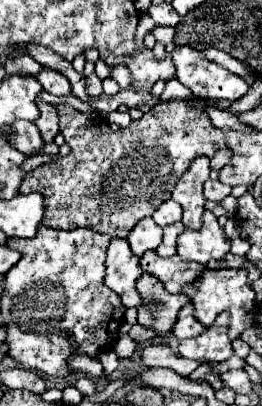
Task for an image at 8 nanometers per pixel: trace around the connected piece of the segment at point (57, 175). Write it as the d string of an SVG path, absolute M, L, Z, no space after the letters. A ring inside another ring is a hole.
M171 99L155 105L139 121L133 121L131 127L119 131L111 131L107 119L103 117L89 119L85 113L69 105L59 105L57 111L59 111L61 135L69 143L71 153L53 163L45 163L33 169L31 173L25 175L19 187L19 193L37 191L45 197L43 225L53 229L69 231L77 227L87 227L99 233L107 233L111 237L127 237L129 231L135 227L135 223L147 215L153 215L153 211L163 203L163 195L173 191L183 171L189 169L193 157L207 155L211 159L211 169L215 171L225 167L231 159L231 151L225 145L223 131L213 127L209 117L201 109L189 107L181 99Z

